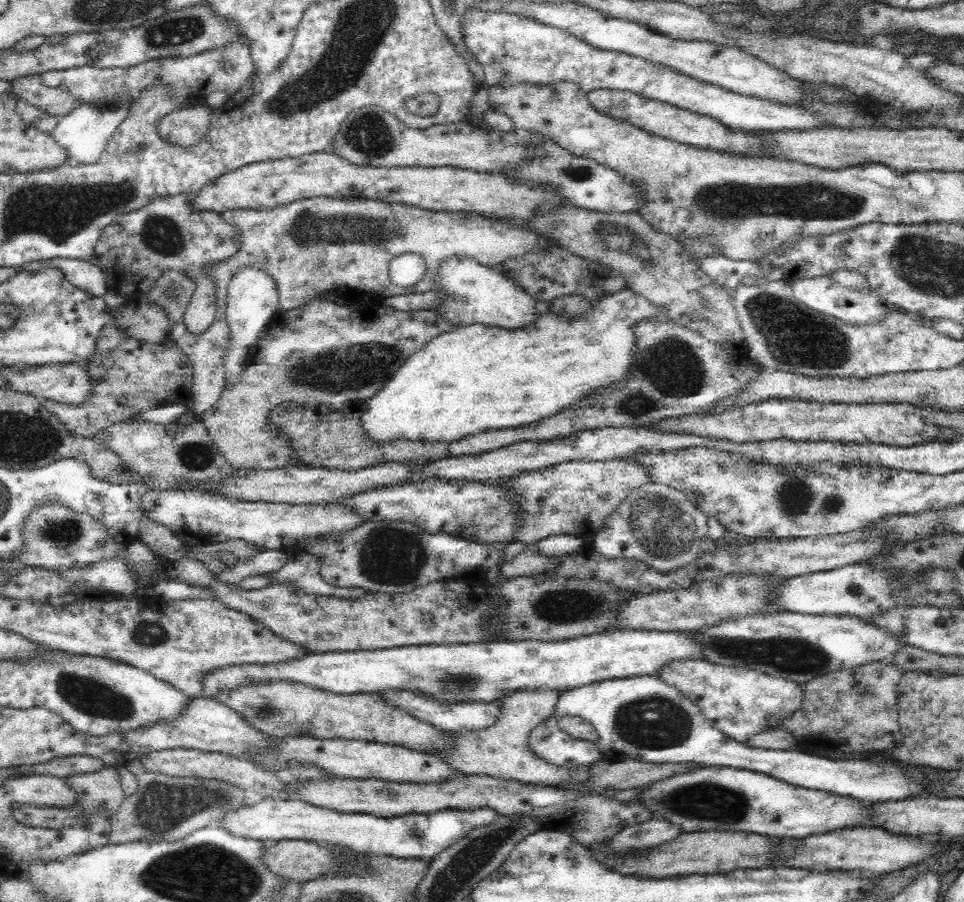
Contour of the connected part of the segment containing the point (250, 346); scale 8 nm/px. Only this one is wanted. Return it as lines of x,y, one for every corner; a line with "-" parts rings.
240,268
228,286
228,300
226,300
226,320
231,328
232,342
230,342
228,354
224,354
225,385
230,387
241,382
245,371
253,362
261,333
277,312
279,312
279,306
273,280
255,268

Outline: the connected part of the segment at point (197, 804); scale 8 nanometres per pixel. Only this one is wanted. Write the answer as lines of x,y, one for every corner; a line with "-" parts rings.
137,759
128,762
125,767
138,778
138,788
132,796
125,798
118,814
112,816
109,843
113,845
134,842
134,840
174,842
186,838
195,830
213,823
218,824
226,818
228,812
236,812
250,805
246,800
246,791
226,781
198,777
171,777
148,772

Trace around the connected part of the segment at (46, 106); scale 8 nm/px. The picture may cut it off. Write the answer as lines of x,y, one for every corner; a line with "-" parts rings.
38,74
22,76
8,83
12,85
12,94
59,118
70,114
82,104
75,96
41,84

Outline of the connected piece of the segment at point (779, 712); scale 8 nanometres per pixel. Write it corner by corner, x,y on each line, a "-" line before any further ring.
708,659
670,662
657,676
693,702
712,728
740,743
762,731
782,728
804,702
805,683
744,667
724,666

